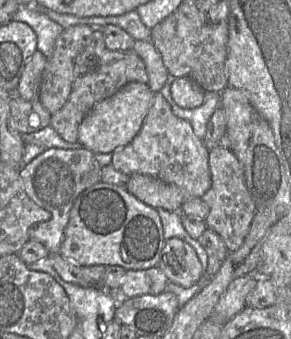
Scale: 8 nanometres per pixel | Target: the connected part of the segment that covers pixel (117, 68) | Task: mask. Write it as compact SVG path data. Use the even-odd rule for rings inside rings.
M95 29L89 44L77 56L72 90L65 105L51 116L50 126L67 142L78 142L78 128L92 107L131 82L148 83L143 60L131 50L109 50L101 29Z

